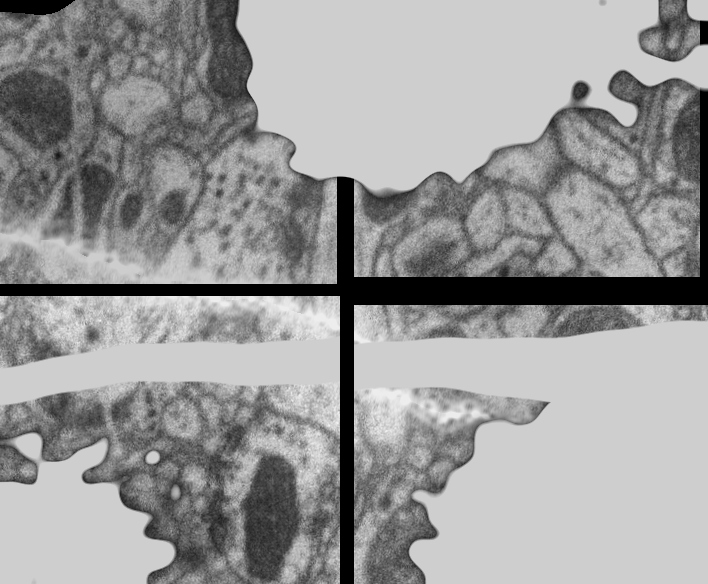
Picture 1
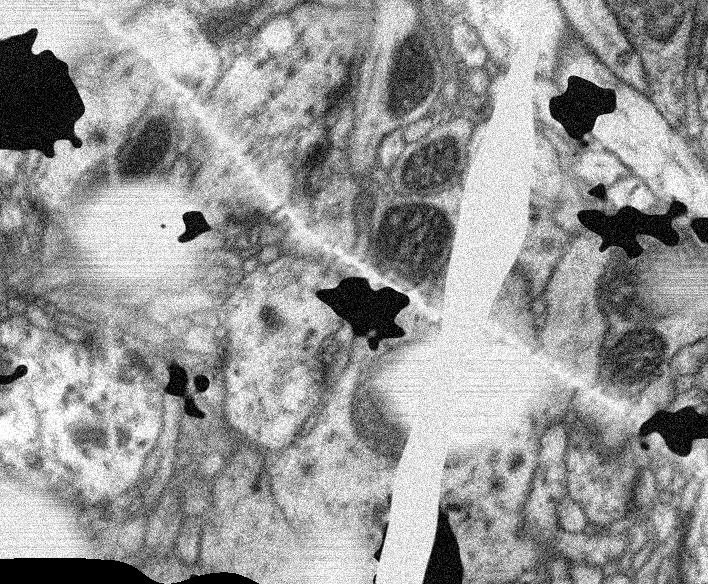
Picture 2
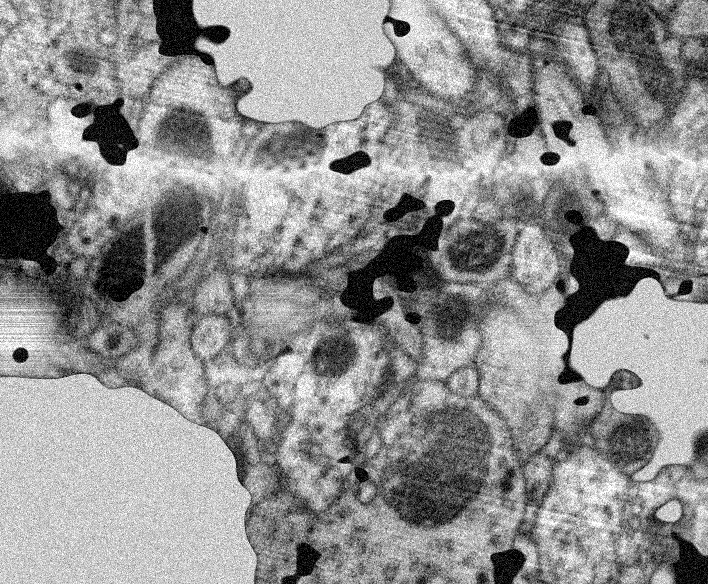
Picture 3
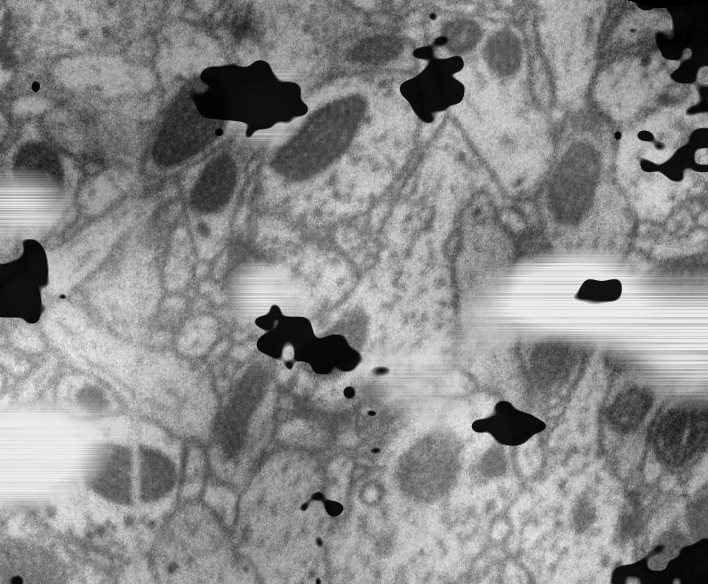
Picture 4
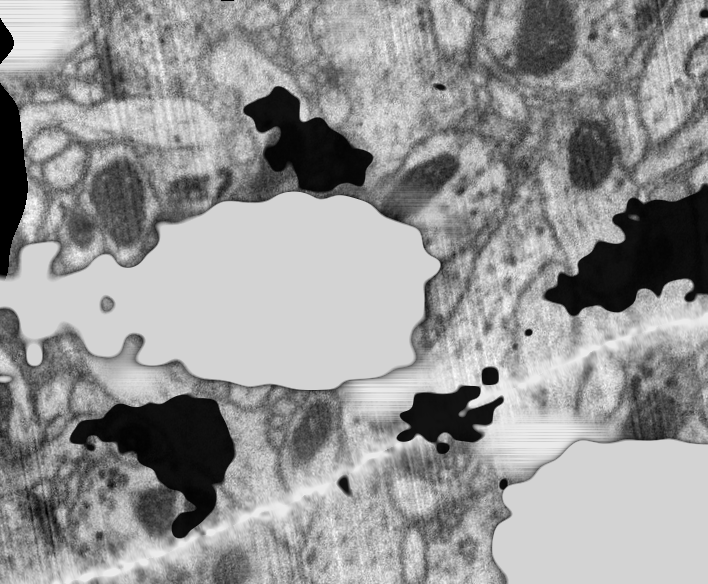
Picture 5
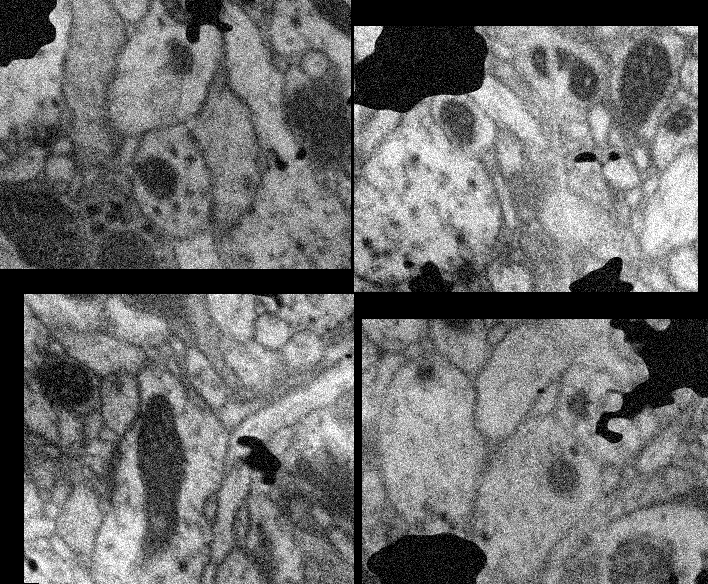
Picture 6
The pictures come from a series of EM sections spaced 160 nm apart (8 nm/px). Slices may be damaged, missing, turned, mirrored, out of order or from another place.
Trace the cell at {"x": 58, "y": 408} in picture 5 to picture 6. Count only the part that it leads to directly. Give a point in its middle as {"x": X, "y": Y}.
{"x": 684, "y": 267}

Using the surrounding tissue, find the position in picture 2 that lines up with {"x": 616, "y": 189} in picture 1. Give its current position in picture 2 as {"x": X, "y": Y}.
{"x": 661, "y": 113}

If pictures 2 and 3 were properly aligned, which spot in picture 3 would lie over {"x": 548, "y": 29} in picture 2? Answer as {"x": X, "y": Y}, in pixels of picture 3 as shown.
{"x": 550, "y": 112}

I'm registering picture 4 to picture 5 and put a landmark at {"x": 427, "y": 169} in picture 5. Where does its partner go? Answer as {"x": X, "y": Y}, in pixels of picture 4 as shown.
{"x": 347, "y": 101}

